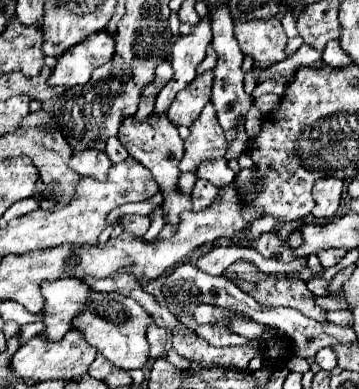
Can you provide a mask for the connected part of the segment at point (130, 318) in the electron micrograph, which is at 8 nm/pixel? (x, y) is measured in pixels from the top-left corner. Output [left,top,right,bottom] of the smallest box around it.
[73,292,153,370]

